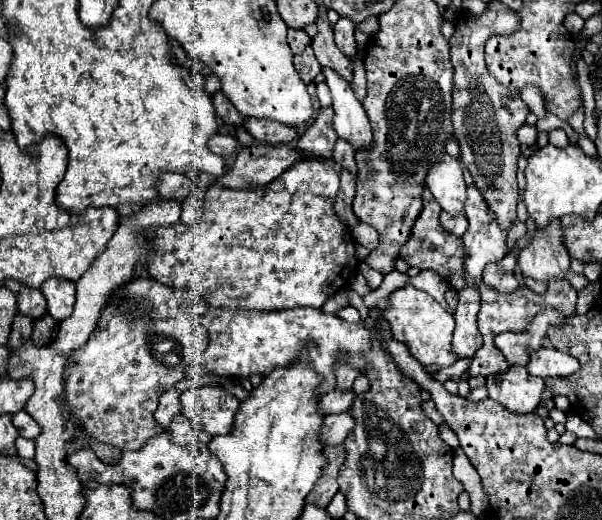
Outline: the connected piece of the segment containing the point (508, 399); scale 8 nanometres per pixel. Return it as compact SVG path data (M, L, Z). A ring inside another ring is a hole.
M510 367L506 373L486 377L490 399L498 401L504 409L516 415L532 413L542 399L544 379L528 373L526 367Z

